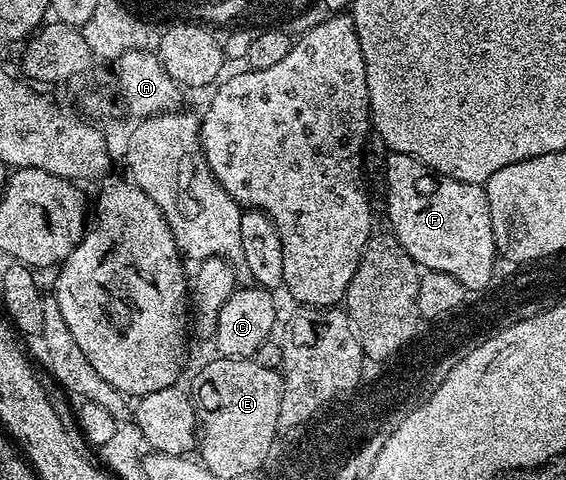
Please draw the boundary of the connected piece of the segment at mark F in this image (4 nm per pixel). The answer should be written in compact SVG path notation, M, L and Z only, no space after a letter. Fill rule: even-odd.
M391 153L386 162L386 214L390 217L389 229L394 238L412 256L412 260L423 262L438 272L448 272L456 280L471 285L482 286L486 278L496 278L494 261L500 255L492 236L492 216L488 212L488 196L482 186L468 184L464 180L436 174L407 154Z

